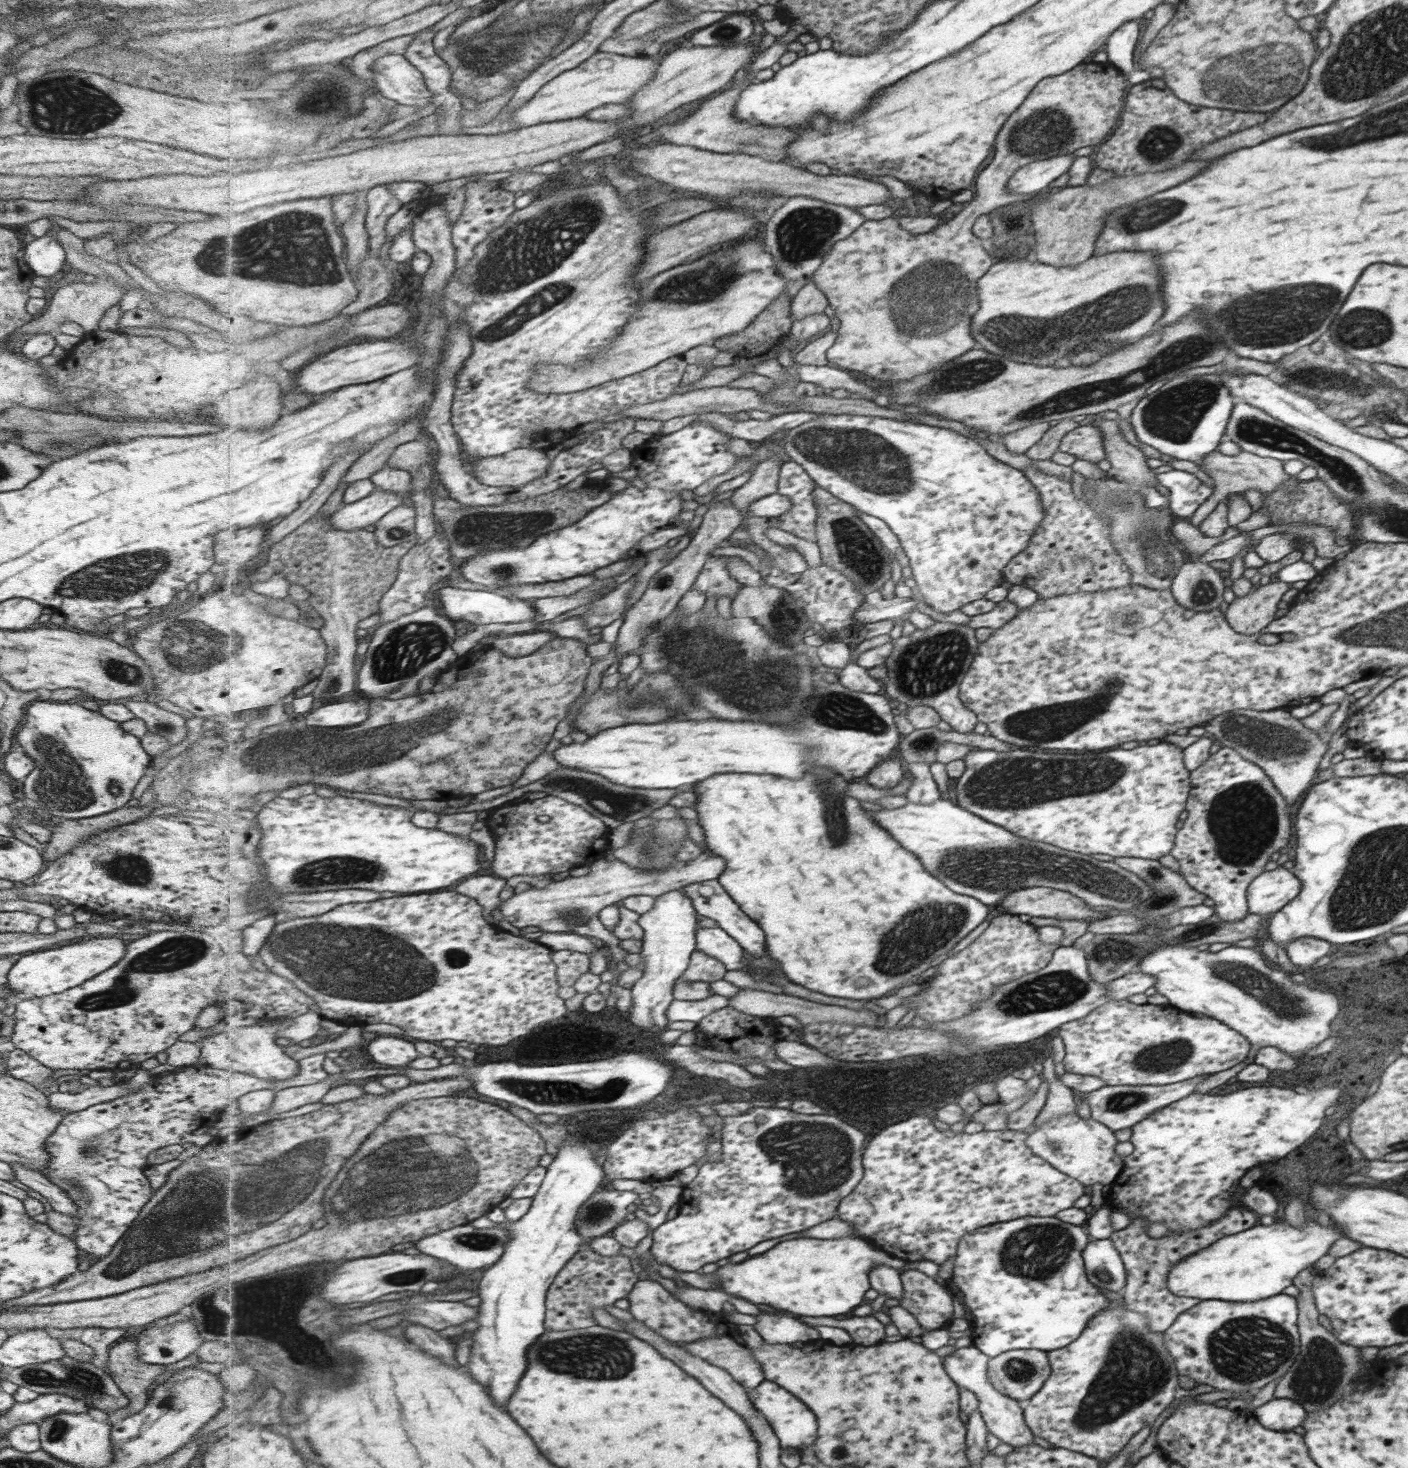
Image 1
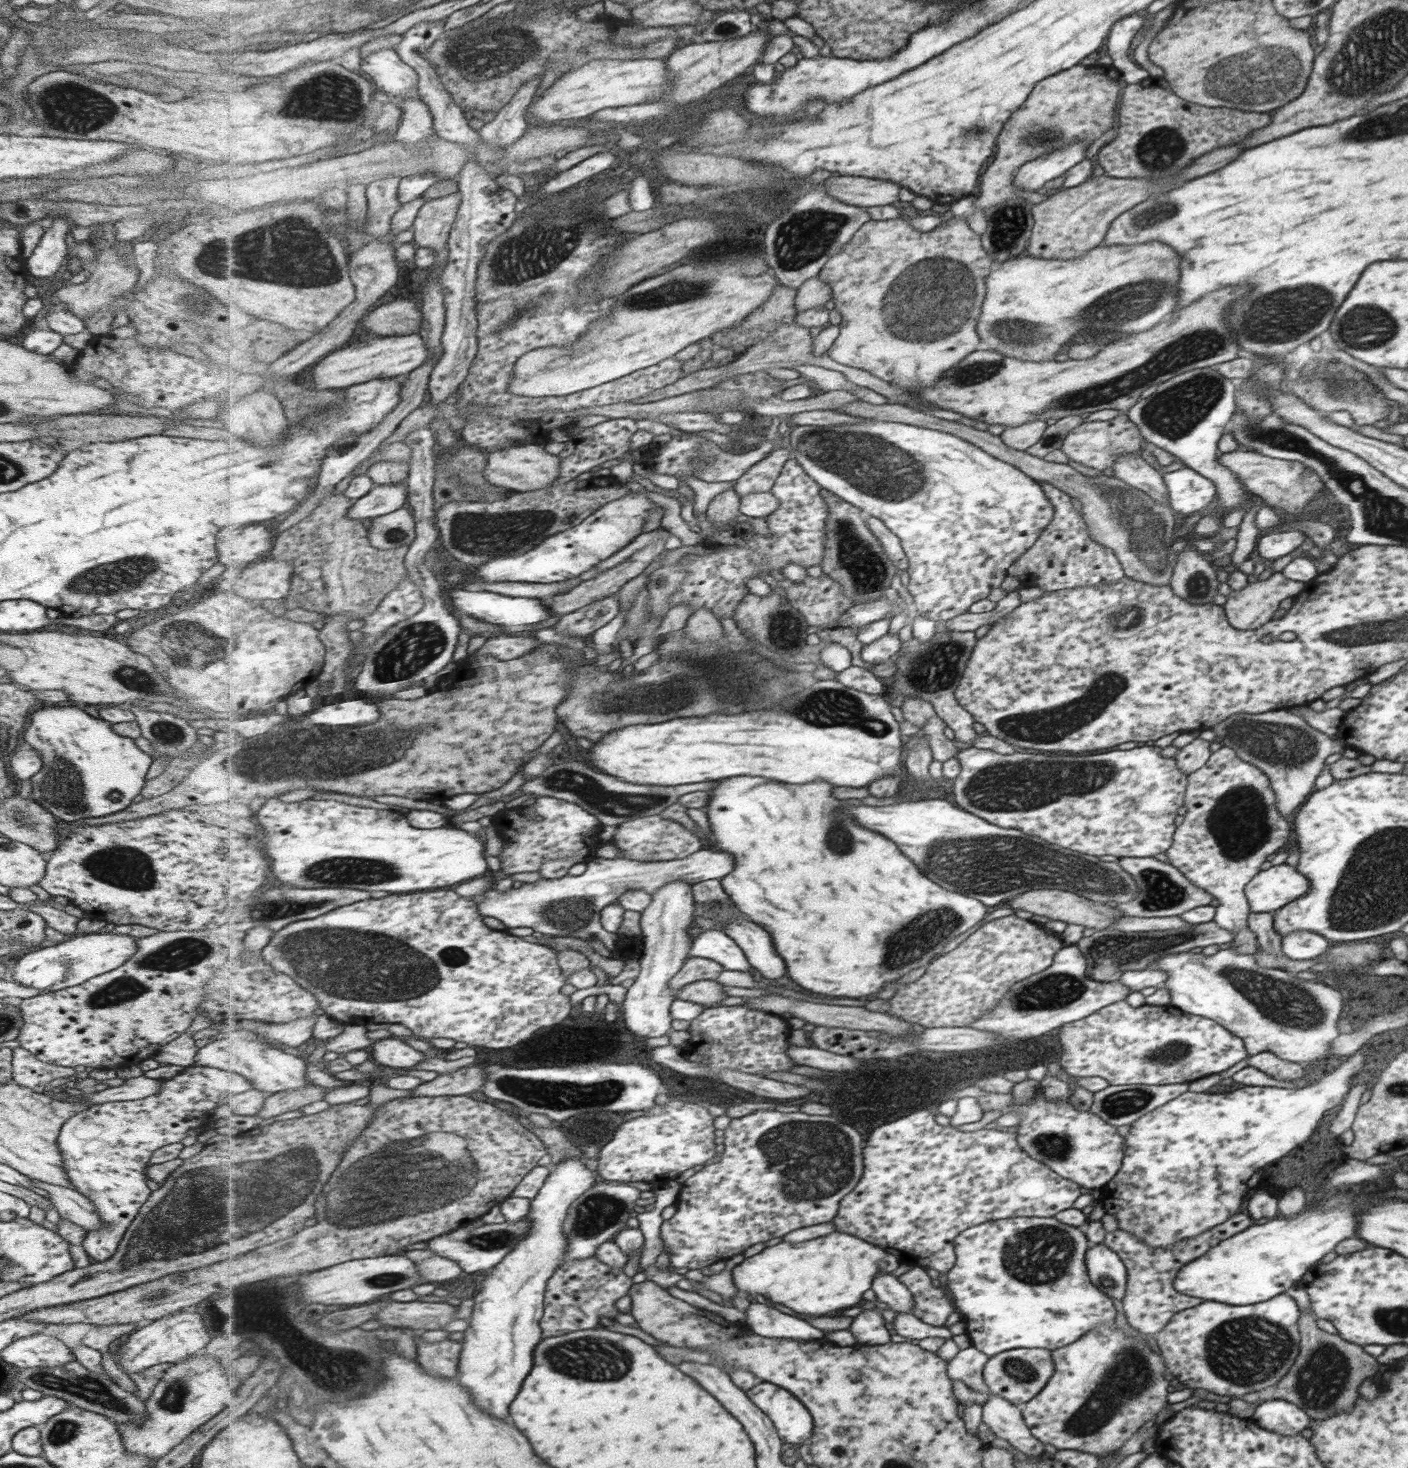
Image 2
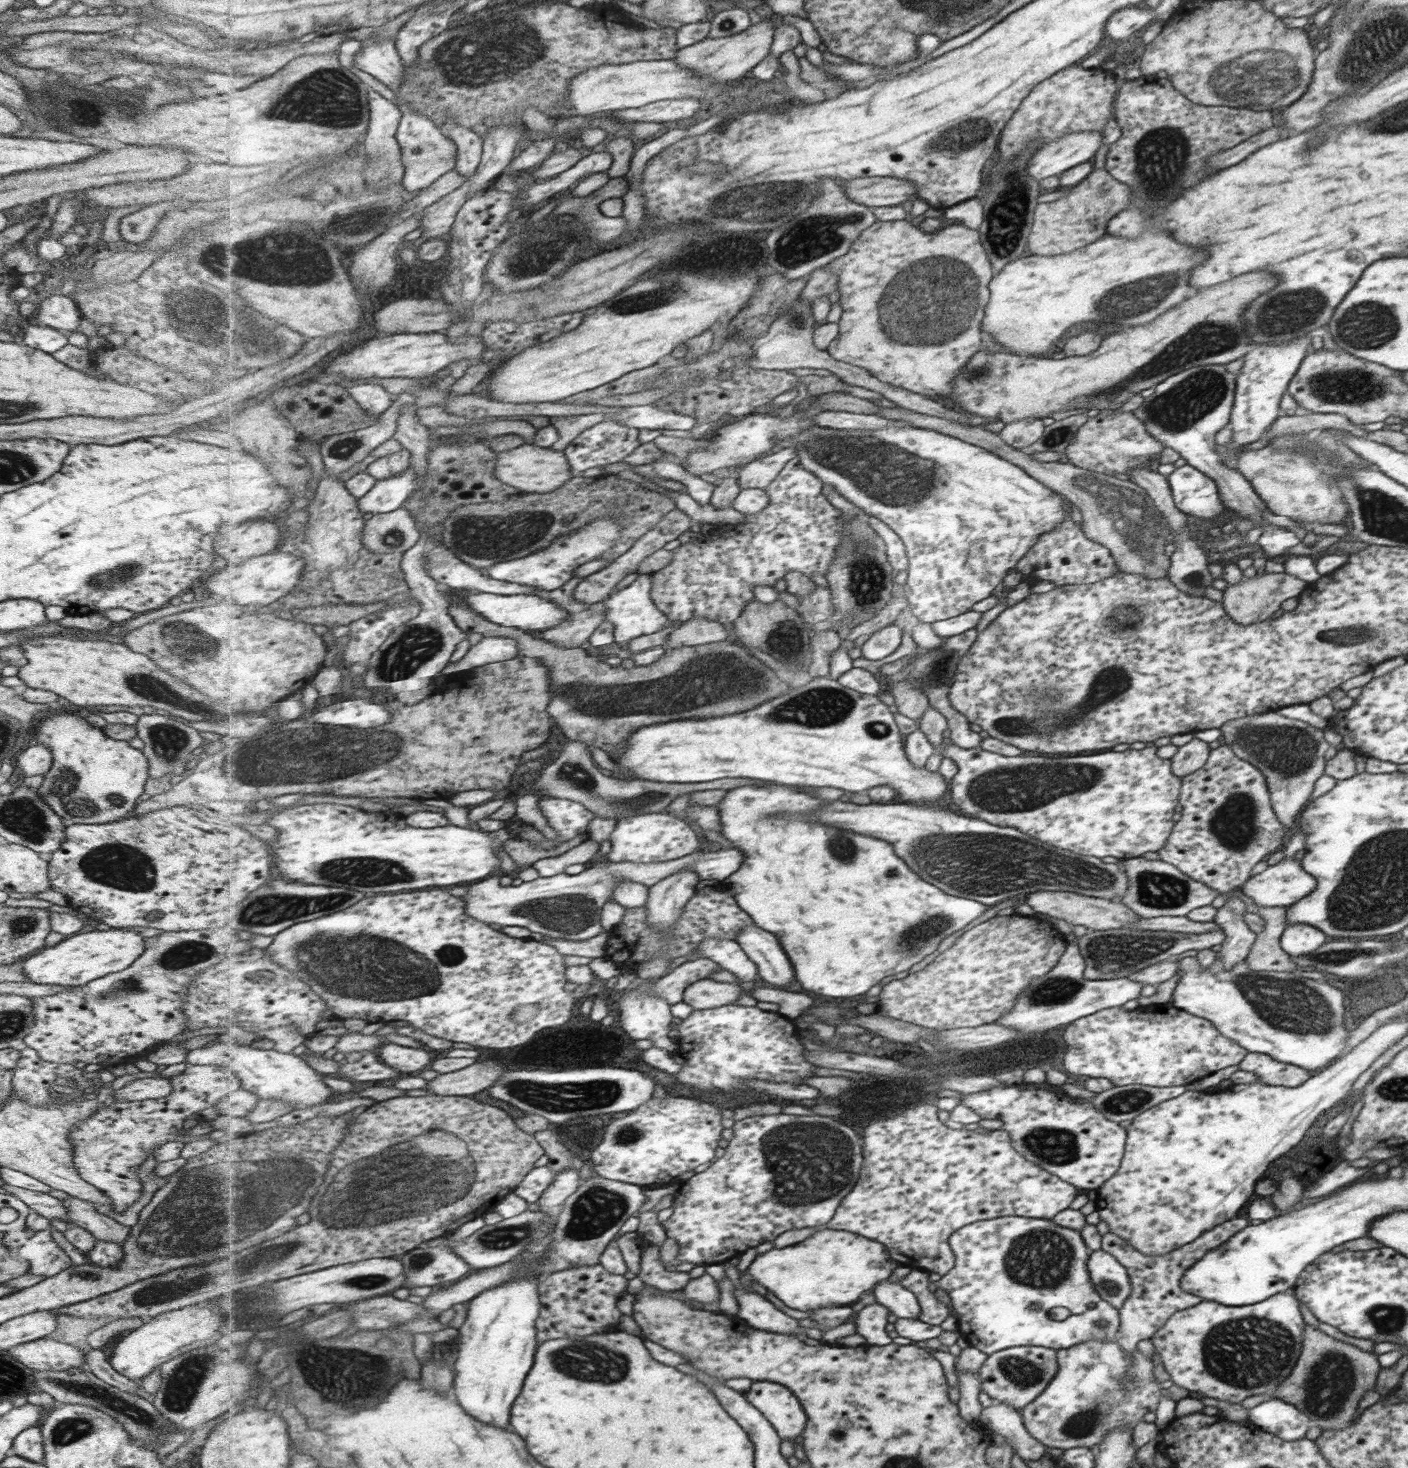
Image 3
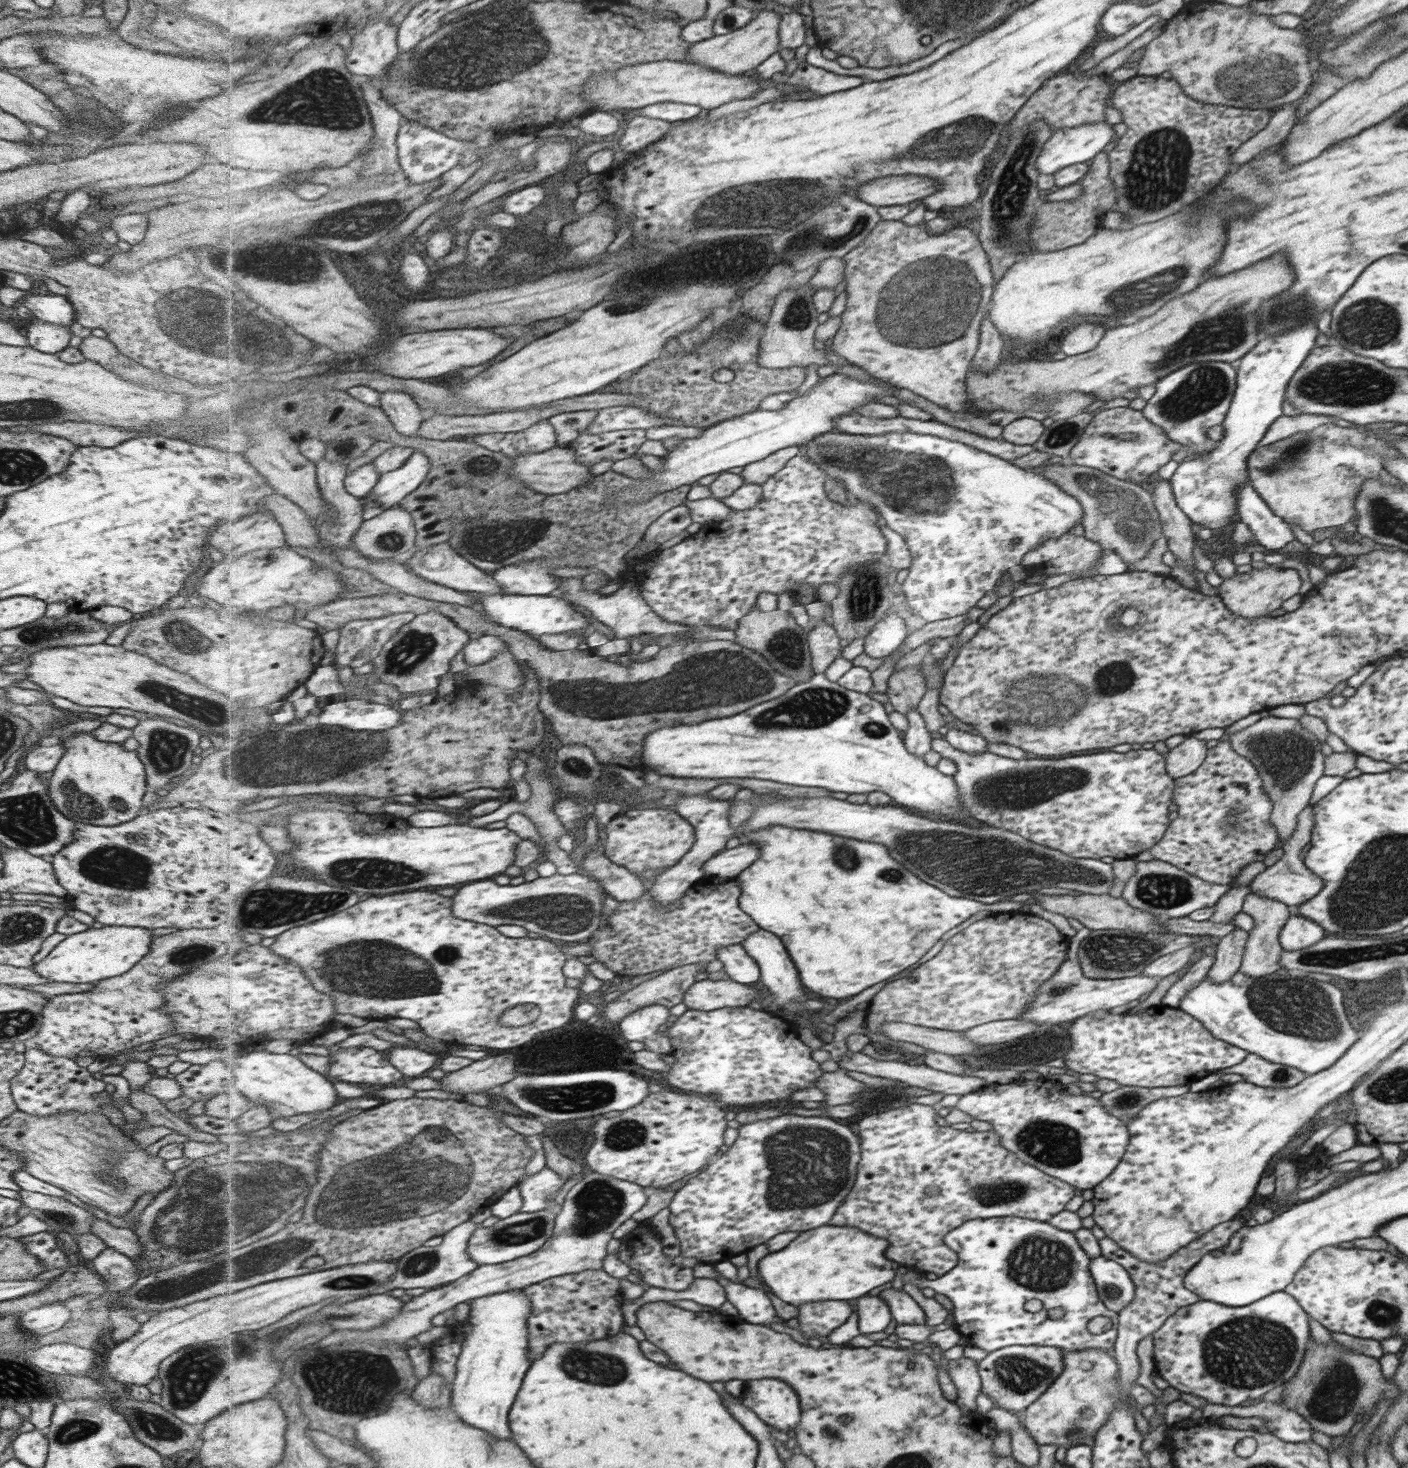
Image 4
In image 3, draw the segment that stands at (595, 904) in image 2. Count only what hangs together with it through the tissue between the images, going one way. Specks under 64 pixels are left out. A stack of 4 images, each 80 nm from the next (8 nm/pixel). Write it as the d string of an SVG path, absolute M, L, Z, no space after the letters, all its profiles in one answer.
M734 847L707 854L689 854L677 860L651 864L611 862L599 857L581 874L563 873L549 878L539 876L517 886L501 886L499 876L495 874L488 879L472 883L465 900L469 900L469 914L486 922L485 924L523 927L543 935L544 938L583 941L603 934L601 910L613 899L618 884L632 880L652 887L664 878L681 871L695 871L701 881L721 882L732 874L739 873L745 858L747 857L743 850Z

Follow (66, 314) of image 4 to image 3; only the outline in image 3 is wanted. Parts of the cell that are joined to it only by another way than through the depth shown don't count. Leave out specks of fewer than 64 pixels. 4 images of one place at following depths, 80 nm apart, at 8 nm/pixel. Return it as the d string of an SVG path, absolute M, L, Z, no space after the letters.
M50 295L41 300L31 318L36 325L66 334L77 332L80 319L75 302L65 295Z

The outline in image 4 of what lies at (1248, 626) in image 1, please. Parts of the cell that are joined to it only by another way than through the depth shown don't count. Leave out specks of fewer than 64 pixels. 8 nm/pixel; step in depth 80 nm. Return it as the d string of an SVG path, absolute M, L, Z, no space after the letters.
M1275 565L1263 569L1254 569L1247 573L1236 573L1231 578L1223 578L1216 588L1218 597L1227 605L1229 612L1241 618L1259 618L1267 616L1272 610L1279 608L1283 600L1287 600L1299 592L1301 580L1293 569L1279 569Z

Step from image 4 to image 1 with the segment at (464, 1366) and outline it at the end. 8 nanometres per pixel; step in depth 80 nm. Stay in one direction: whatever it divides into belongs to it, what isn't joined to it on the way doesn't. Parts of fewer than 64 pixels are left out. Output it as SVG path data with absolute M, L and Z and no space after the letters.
M566 1136L569 1140L566 1143L563 1143L560 1146L559 1152L553 1158L553 1161L548 1165L548 1171L540 1188L540 1191L537 1193L537 1196L534 1196L534 1201L532 1207L529 1209L529 1212L523 1217L520 1218L517 1222L499 1222L498 1224L489 1220L486 1215L479 1216L477 1220L473 1220L473 1222L469 1222L471 1226L475 1226L475 1228L486 1229L490 1227L499 1227L506 1228L508 1233L510 1234L510 1241L505 1247L505 1252L503 1256L493 1265L493 1267L487 1269L480 1281L478 1288L478 1296L481 1299L480 1305L480 1315L477 1322L480 1326L472 1332L473 1337L471 1342L473 1342L473 1354L471 1362L466 1365L466 1368L471 1371L471 1374L481 1383L484 1384L488 1391L493 1396L493 1400L499 1404L499 1406L503 1406L505 1408L505 1404L509 1402L509 1398L513 1396L513 1392L515 1392L515 1388L517 1388L517 1384L519 1384L519 1380L521 1380L521 1376L525 1374L525 1370L528 1370L528 1352L533 1343L536 1343L537 1340L541 1338L548 1331L546 1327L546 1301L548 1300L548 1292L552 1288L553 1282L557 1279L557 1276L564 1271L566 1267L568 1267L568 1262L584 1248L584 1238L582 1234L579 1232L577 1228L576 1222L577 1219L580 1218L580 1209L592 1198L593 1195L596 1194L597 1191L601 1190L604 1185L608 1183L608 1178L606 1176L605 1167L597 1160L595 1160L595 1156L593 1156L593 1150L585 1144L585 1142L577 1141L571 1139L571 1136Z

